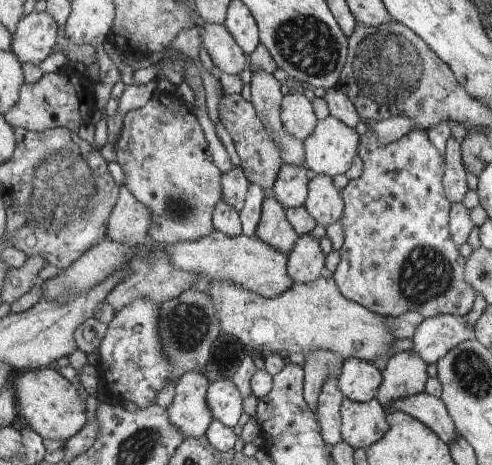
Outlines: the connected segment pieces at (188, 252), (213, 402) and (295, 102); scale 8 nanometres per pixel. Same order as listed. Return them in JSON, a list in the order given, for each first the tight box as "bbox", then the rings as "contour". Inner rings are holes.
[{"bbox":[160,231,293,298],"contour":[[[213,231],[198,241],[160,245],[174,269],[206,276],[215,281],[235,283],[265,298],[278,297],[293,285],[287,272],[288,256],[274,249],[272,245],[265,244],[256,234],[230,237],[219,231]]]},{"bbox":[207,379,242,429],"contour":[[[222,379],[214,382],[207,392],[207,402],[212,410],[213,421],[233,429],[242,416],[242,396],[232,380]]]},{"bbox":[281,86,317,142],"contour":[[[298,86],[283,96],[281,103],[281,118],[285,132],[304,142],[314,131],[317,124],[312,102]]]}]

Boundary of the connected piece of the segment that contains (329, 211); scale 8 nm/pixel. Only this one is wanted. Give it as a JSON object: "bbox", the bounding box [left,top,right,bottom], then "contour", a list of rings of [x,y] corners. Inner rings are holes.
{"bbox":[305,175,344,227],"contour":[[[312,175],[307,187],[305,210],[316,225],[324,227],[341,220],[344,211],[341,192],[333,186],[333,180],[325,175]]]}

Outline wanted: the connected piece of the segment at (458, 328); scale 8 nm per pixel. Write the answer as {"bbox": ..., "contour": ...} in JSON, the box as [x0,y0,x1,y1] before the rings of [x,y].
{"bbox":[412,315,475,364],"contour":[[[441,315],[425,319],[412,338],[413,352],[426,364],[436,363],[454,346],[475,339],[473,326],[467,326],[463,317]]]}

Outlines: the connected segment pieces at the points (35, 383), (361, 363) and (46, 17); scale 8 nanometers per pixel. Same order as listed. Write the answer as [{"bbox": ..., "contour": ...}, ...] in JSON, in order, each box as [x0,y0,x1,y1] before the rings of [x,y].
[{"bbox":[14,366,88,444],"contour":[[[54,366],[23,373],[14,381],[18,413],[40,437],[65,444],[88,422],[86,401],[79,397],[76,388],[66,378],[54,370]]]},{"bbox":[337,358,382,403],"contour":[[[358,358],[345,360],[337,380],[343,396],[358,403],[375,399],[382,384],[381,371],[372,363]]]},{"bbox":[11,11,59,65],"contour":[[[34,11],[21,21],[18,31],[12,34],[11,52],[16,54],[21,65],[40,65],[57,44],[59,28],[50,13]]]}]

